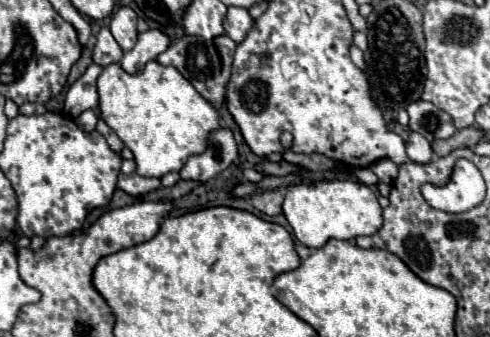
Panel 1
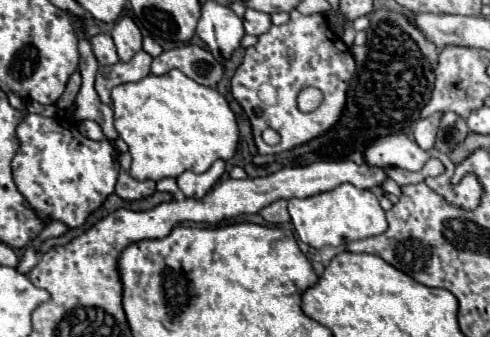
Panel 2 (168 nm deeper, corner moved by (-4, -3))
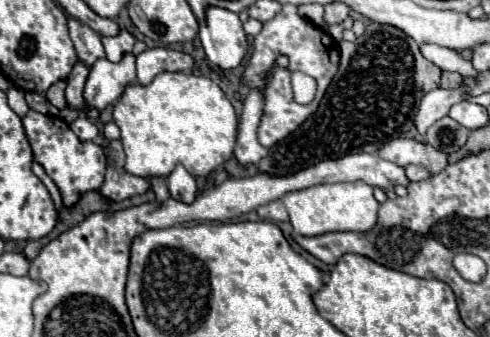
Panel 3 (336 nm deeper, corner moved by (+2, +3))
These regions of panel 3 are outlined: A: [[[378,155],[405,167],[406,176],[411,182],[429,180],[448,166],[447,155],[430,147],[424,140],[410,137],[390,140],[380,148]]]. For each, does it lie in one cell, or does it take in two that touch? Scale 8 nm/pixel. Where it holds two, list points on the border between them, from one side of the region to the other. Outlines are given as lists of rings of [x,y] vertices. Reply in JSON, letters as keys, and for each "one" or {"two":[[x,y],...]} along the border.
{"A":{"two":[[405,167],[411,163],[419,163],[423,164],[433,174]]}}

